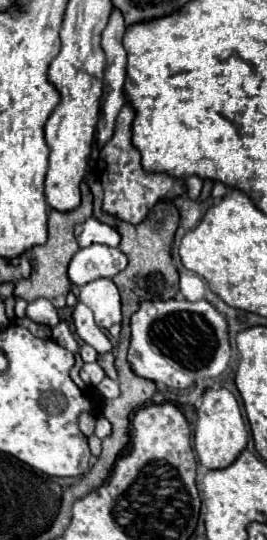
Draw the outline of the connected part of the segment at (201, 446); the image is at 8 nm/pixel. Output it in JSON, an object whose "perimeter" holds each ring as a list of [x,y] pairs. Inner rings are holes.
{"perimeter":[[[209,388],[203,394],[203,404],[197,410],[197,416],[199,420],[195,424],[195,452],[201,466],[205,466],[207,470],[223,470],[231,466],[247,446],[247,430],[235,396],[225,388]]]}

